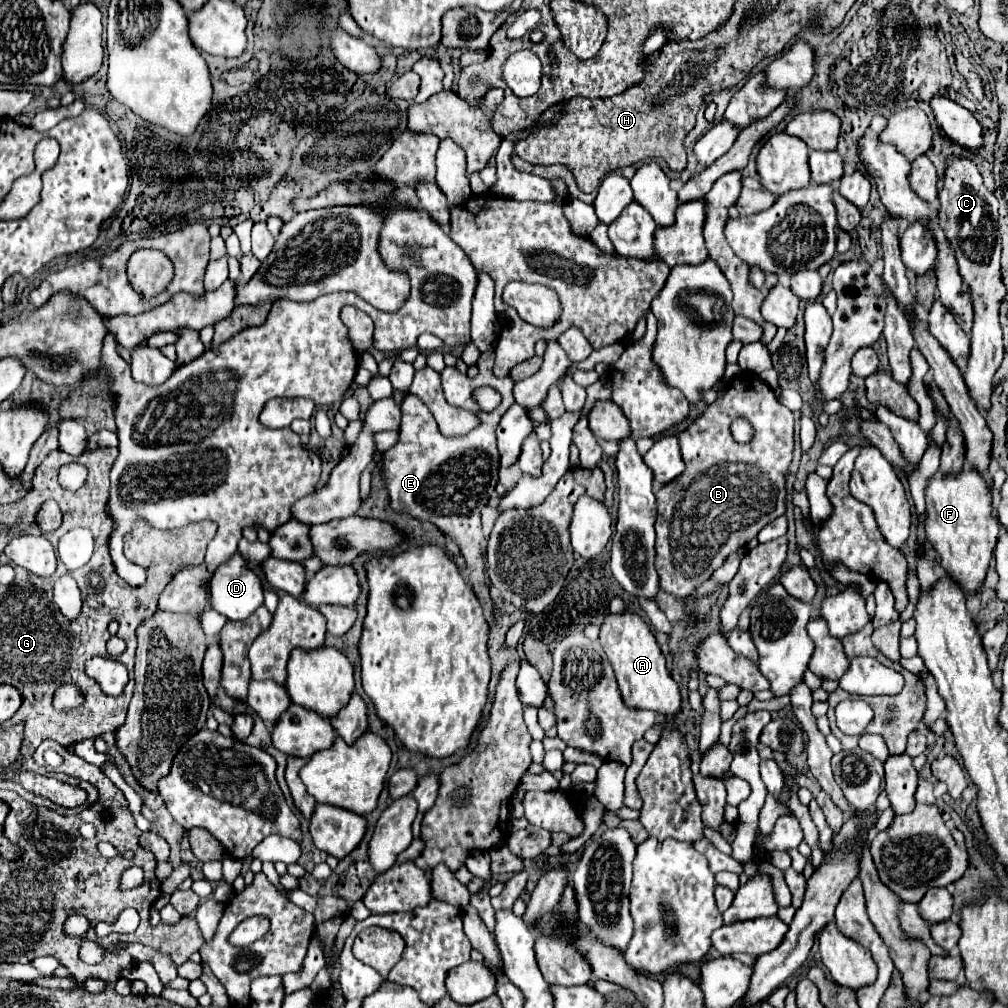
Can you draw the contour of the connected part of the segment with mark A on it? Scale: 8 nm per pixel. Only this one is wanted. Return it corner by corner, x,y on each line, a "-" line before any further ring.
625,610
621,616
607,614
601,624
599,642
615,670
617,684
627,708
653,710
669,718
677,718
681,714
679,686
667,670
665,658
655,642
655,636
651,634
649,624
639,614
635,614
633,610

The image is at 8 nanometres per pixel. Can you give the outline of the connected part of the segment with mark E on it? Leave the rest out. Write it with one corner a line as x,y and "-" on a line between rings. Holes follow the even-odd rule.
487,352
487,354
481,354
479,362
477,362
477,368
479,368
479,374
475,378
469,378
465,374
461,374
457,368
445,368
441,374
445,374
445,400
455,406
455,408
463,408
463,410
469,410
473,412
475,416
479,416
479,426
475,426
471,432
463,434
463,436
443,436
433,414
429,412
429,408
421,402
421,398
417,398
415,394
407,394
401,402
401,426
399,426
399,442
389,448
387,452
383,452
383,460
381,460
381,478
385,482
385,488
389,492
389,502
391,502
391,508
395,512
407,512
409,516
413,518
419,518
419,520
425,520
425,522
431,522
435,524
443,534
451,536
457,546
461,548
461,556
465,558
467,566
473,568
473,572
470,575
470,584
477,584
476,596
481,602
484,610
485,618
491,626
495,616
495,607
489,594
489,582
484,579
483,570
485,568
485,560
483,560
483,554
485,554
485,548
481,546
483,544
483,532
481,532
481,510
487,506
491,494
495,492
495,486
497,486
497,474
499,474
499,466
501,466
501,458
499,458
499,450
497,450
497,438
495,438
495,430
499,426
499,420
501,416
507,412
507,408
515,402
513,400
513,382
509,376
505,378
499,378
493,374
493,362
495,362
495,352
-
475,386
493,386
499,394
501,394
501,404
491,412
491,414
485,414
479,410
479,406
471,400
471,392

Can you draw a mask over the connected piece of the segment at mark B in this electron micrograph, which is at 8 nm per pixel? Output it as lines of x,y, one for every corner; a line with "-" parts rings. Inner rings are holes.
743,372
729,382
725,394
707,406
691,426
675,434
681,444
685,470
655,492
655,570
659,574
659,584
667,594
675,598
691,596
703,582
711,578
711,574
725,562
729,554
743,548
765,524
785,514
785,474
793,454
793,428
793,412
777,400
769,384
765,384
757,374
-
739,416
749,420
753,426
753,438
745,444
737,442
731,434
731,422

